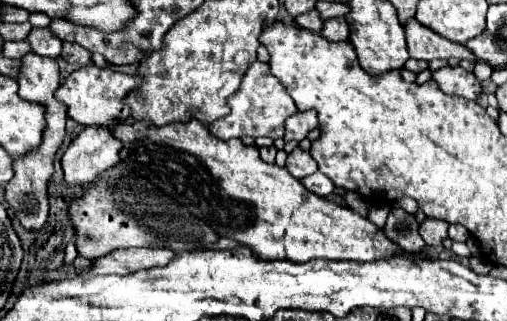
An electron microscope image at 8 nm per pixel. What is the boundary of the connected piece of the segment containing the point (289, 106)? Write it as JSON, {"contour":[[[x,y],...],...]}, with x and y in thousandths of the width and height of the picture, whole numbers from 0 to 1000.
{"contour":[[[505,187],[489,212],[489,231],[481,237],[481,262],[469,274],[469,287],[462,287],[462,299],[454,299],[450,330],[454,330],[450,361],[438,361],[410,386],[414,417],[422,417],[434,436],[477,430],[477,424],[497,424],[497,430],[529,424],[540,436],[556,430],[564,368],[572,368],[588,349],[580,312],[564,287],[564,268],[556,268],[556,255],[533,224],[533,199],[513,193],[513,187]]]}

